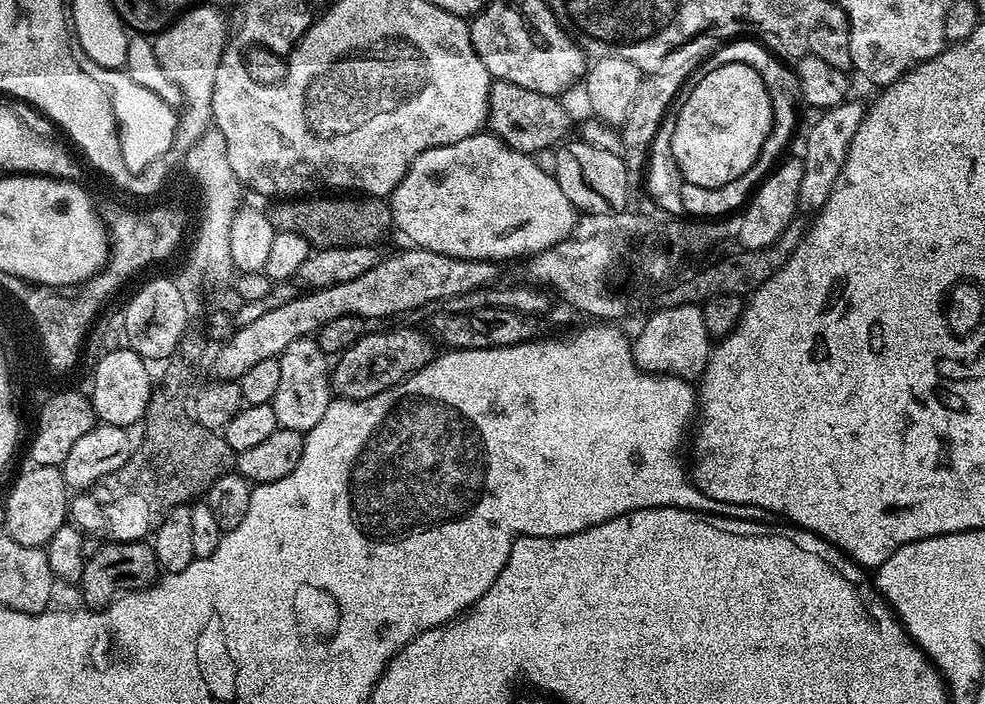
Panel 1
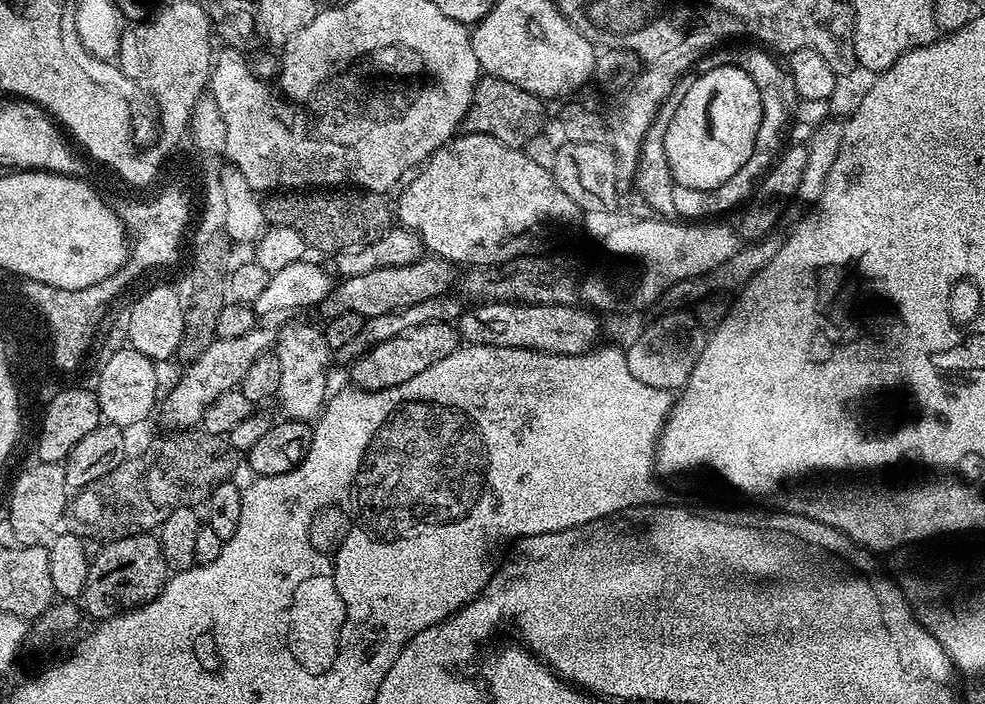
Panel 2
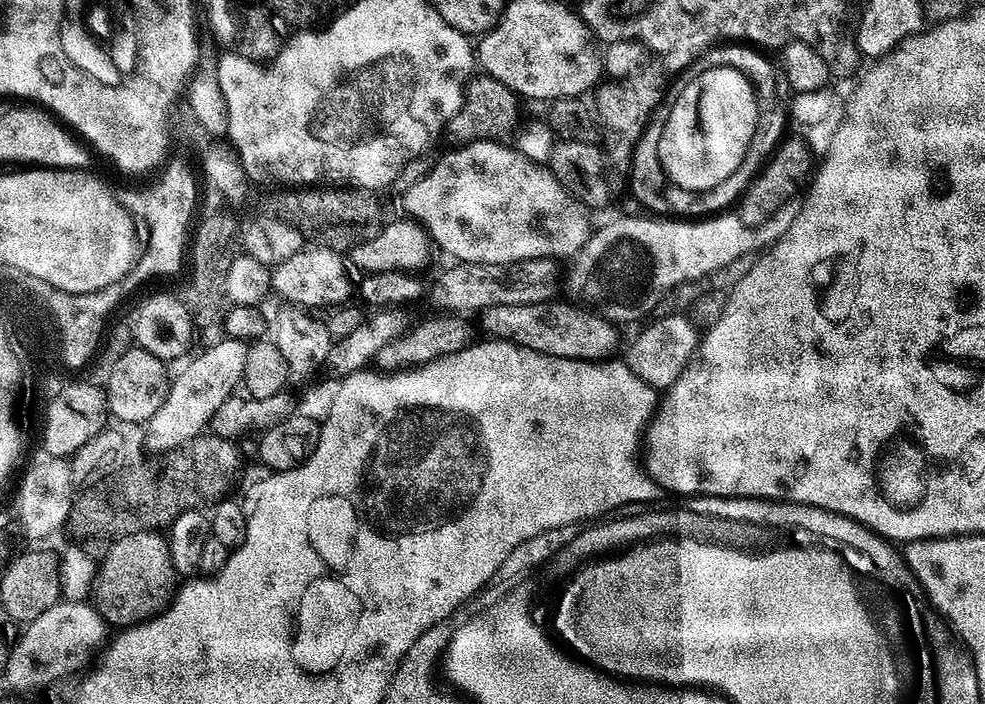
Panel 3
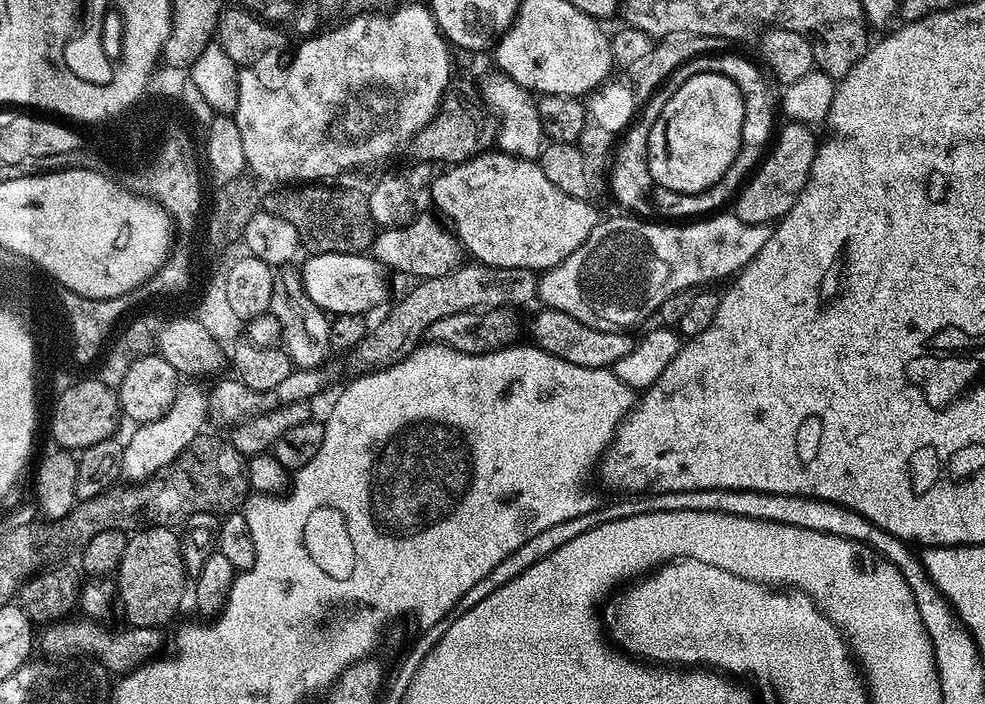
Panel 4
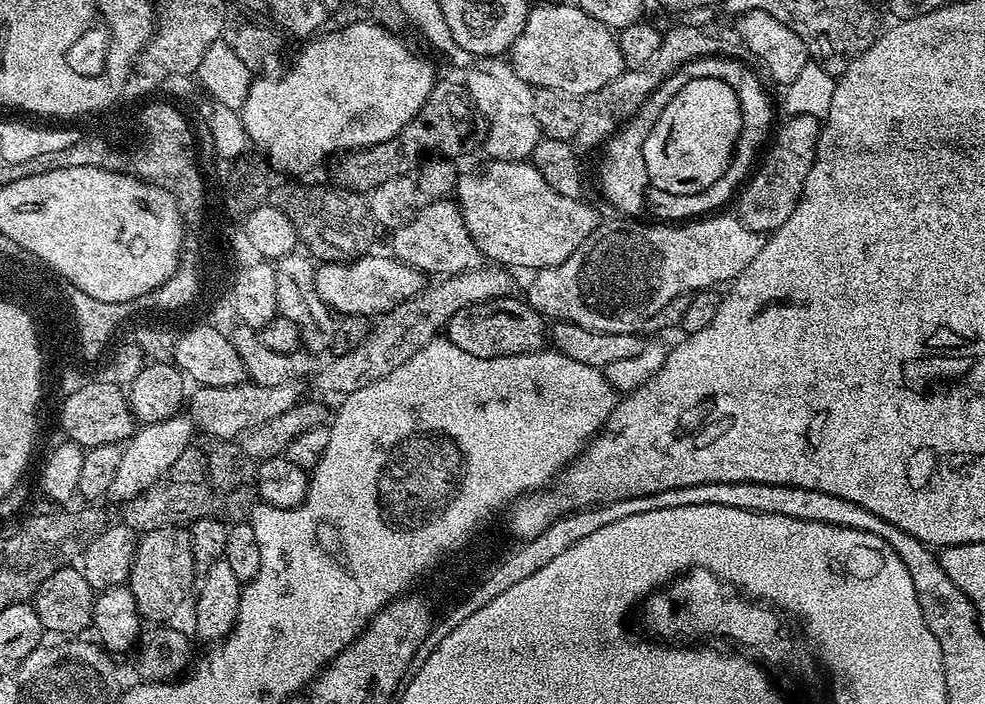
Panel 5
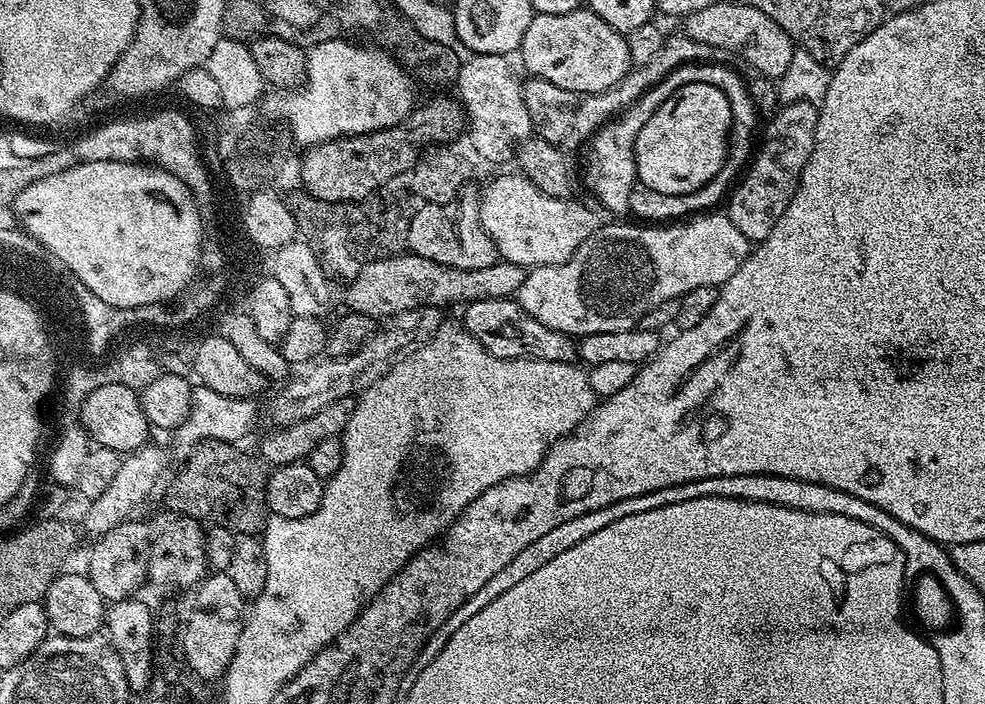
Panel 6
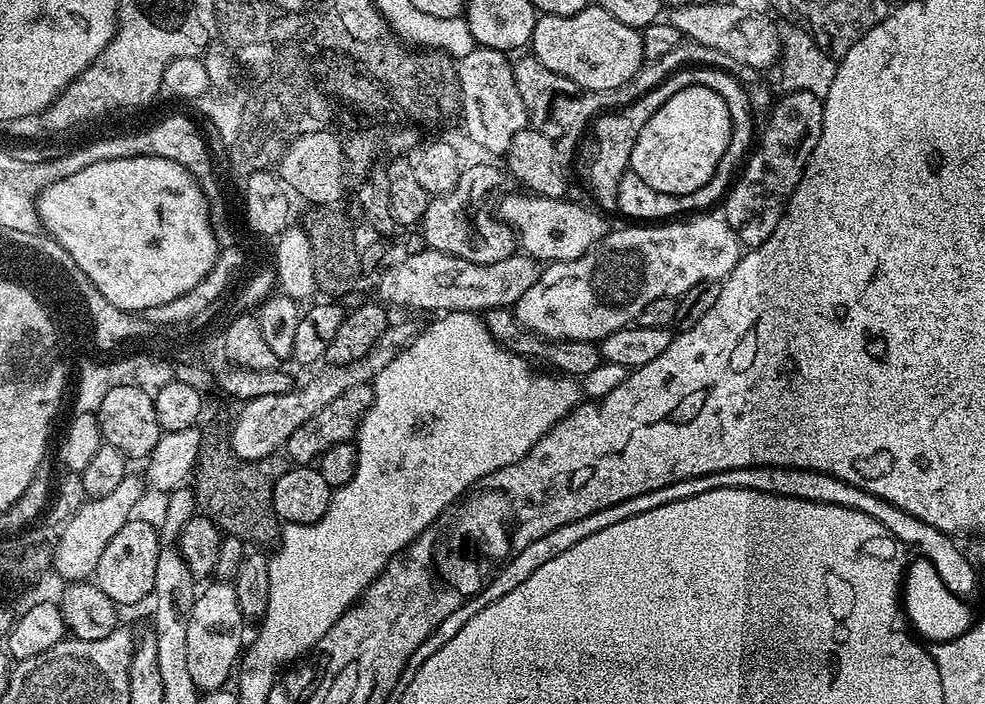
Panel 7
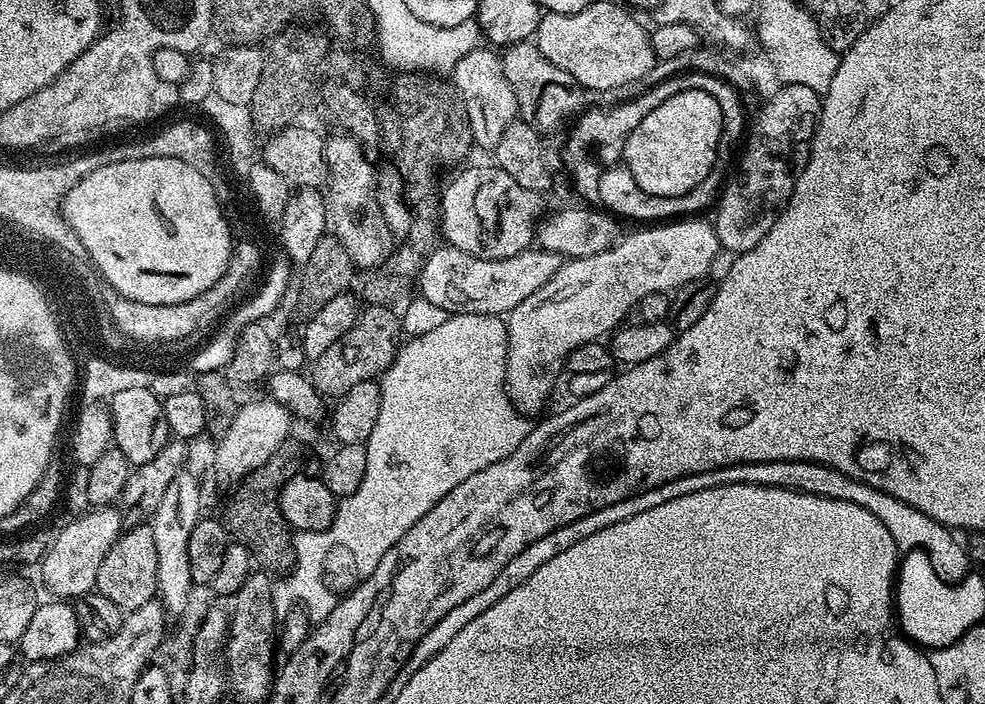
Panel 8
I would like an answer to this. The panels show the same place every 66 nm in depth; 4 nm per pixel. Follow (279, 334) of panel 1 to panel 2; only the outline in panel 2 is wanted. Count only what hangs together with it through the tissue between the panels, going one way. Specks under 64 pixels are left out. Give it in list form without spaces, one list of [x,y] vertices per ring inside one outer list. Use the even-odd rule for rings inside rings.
[[[428,254],[412,264],[382,266],[378,270],[370,270],[370,274],[358,274],[341,279],[333,287],[332,293],[318,305],[318,311],[324,318],[347,312],[365,318],[386,314],[390,310],[409,308],[418,302],[426,302],[430,298],[443,295],[451,289],[448,288],[451,284],[453,287],[457,283],[457,280],[458,272],[451,260]],[[257,326],[246,334],[242,334],[238,338],[222,338],[221,340],[215,339],[213,343],[206,347],[204,353],[201,354],[196,360],[191,361],[187,365],[188,368],[180,376],[180,381],[173,386],[168,392],[168,397],[163,397],[162,408],[164,404],[164,424],[168,428],[176,428],[180,430],[192,430],[203,421],[206,410],[213,402],[222,394],[235,389],[246,378],[246,370],[250,368],[252,362],[257,357],[265,355],[276,343],[276,332],[273,329],[263,328]]]

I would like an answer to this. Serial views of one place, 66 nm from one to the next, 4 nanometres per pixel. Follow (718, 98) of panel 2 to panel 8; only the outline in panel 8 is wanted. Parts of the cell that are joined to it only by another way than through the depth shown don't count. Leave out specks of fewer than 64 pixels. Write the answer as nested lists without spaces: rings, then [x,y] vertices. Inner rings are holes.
[[[706,90],[674,94],[650,111],[634,134],[630,134],[624,147],[623,167],[634,174],[634,182],[638,182],[646,194],[681,196],[694,190],[694,186],[717,167],[716,152],[722,128],[722,110]]]

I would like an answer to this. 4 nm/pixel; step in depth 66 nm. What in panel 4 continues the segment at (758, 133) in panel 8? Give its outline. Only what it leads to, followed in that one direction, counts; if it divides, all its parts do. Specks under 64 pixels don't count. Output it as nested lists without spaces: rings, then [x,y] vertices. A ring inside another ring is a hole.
[[[788,122],[785,125],[784,129],[779,129],[774,143],[767,149],[754,175],[735,197],[734,214],[744,224],[772,224],[779,221],[780,217],[794,206],[798,194],[802,194],[810,178],[810,166],[814,166],[818,147],[818,139],[816,140],[815,134],[812,133],[815,131],[806,124]]]

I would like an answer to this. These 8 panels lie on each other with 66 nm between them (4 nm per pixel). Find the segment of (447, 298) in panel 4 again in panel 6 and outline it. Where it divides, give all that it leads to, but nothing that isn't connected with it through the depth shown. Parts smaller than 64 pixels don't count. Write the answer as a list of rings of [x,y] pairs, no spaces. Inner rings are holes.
[[[415,308],[402,310],[402,314],[394,314],[383,321],[384,324],[375,329],[365,340],[362,347],[349,356],[333,356],[320,358],[307,369],[304,380],[289,379],[284,388],[268,404],[268,416],[273,425],[281,426],[296,423],[321,410],[324,406],[339,400],[359,397],[371,384],[378,382],[387,372],[410,352],[428,344],[442,327],[441,309]]]

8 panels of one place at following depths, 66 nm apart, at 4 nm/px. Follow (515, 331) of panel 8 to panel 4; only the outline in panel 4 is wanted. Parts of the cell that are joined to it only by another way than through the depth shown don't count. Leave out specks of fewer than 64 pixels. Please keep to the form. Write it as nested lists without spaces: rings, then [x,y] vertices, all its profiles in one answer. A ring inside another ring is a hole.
[[[619,214],[620,216],[612,216],[601,219],[596,224],[594,230],[590,230],[590,238],[586,238],[586,242],[582,242],[582,246],[578,246],[578,250],[574,250],[574,254],[570,254],[570,258],[566,258],[558,266],[547,269],[539,277],[538,280],[538,300],[545,308],[553,308],[554,310],[562,310],[562,314],[570,314],[570,318],[578,318],[578,322],[582,322],[586,326],[594,326],[598,330],[606,330],[614,332],[617,330],[632,330],[635,324],[643,325],[647,321],[650,314],[654,314],[654,310],[658,310],[658,306],[662,306],[662,302],[666,302],[668,296],[672,296],[675,292],[686,292],[695,289],[696,283],[704,286],[707,280],[720,280],[723,276],[727,278],[735,277],[736,273],[741,272],[747,264],[752,261],[754,254],[758,254],[758,250],[762,250],[762,246],[766,246],[766,242],[772,236],[772,224],[744,224],[735,214],[728,216],[720,216],[724,214],[716,214],[711,218],[700,218],[695,222],[660,222],[664,224],[651,224],[651,219],[637,218],[632,214]]]

